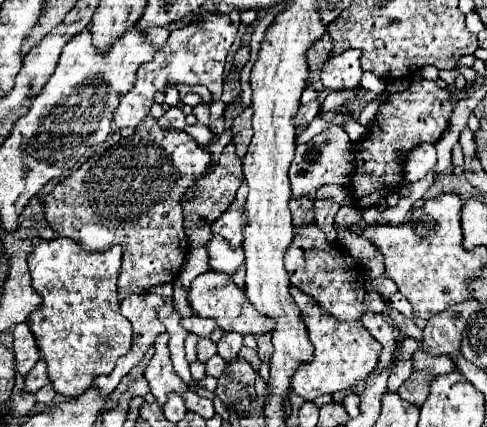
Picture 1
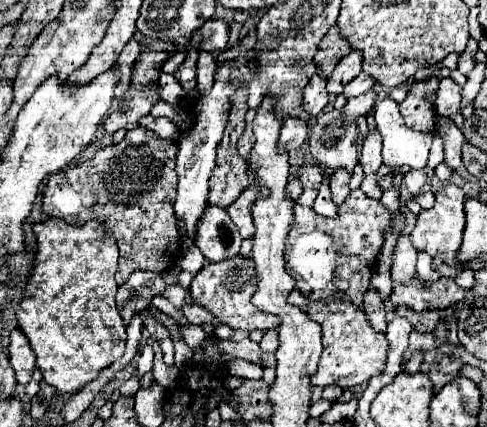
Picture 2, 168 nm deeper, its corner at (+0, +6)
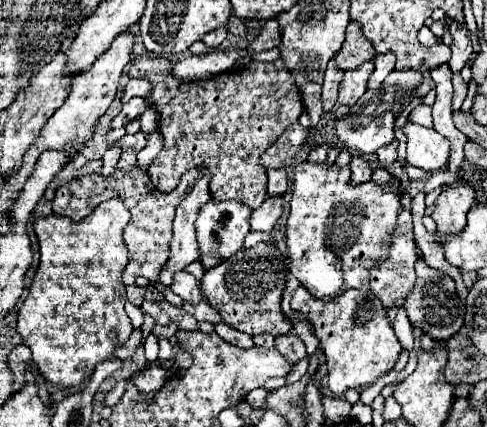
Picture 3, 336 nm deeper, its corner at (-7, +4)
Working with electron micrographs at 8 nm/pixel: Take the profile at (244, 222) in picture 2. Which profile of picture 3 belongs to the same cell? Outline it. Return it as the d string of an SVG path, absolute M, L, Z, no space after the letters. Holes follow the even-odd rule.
M266 197L264 203L252 211L250 227L252 231L272 231L280 215L282 215L282 197Z

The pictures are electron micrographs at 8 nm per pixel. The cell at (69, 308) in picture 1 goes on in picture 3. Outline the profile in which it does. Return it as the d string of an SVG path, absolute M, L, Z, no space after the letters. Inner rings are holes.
M120 199L100 203L92 215L82 223L72 223L66 217L50 215L36 219L34 231L40 241L40 265L30 285L30 293L18 311L18 333L32 351L32 361L38 365L44 379L56 387L78 387L92 377L96 363L114 357L116 347L122 347L132 333L130 317L124 311L126 287L122 283L122 271L128 263L122 229L130 215Z

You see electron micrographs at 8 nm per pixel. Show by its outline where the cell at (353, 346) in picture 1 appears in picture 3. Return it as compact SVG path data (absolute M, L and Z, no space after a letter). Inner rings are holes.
M298 287L292 293L292 309L312 323L314 333L320 339L328 367L328 389L334 395L342 395L346 389L366 387L394 369L402 347L388 321L386 309L372 293L360 295L360 291L346 289L332 301L322 303L304 287Z

